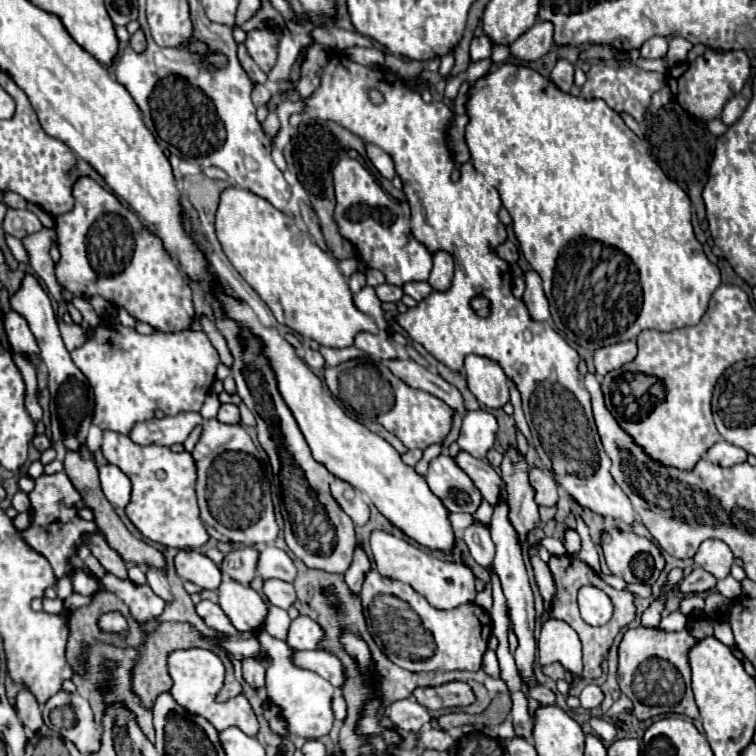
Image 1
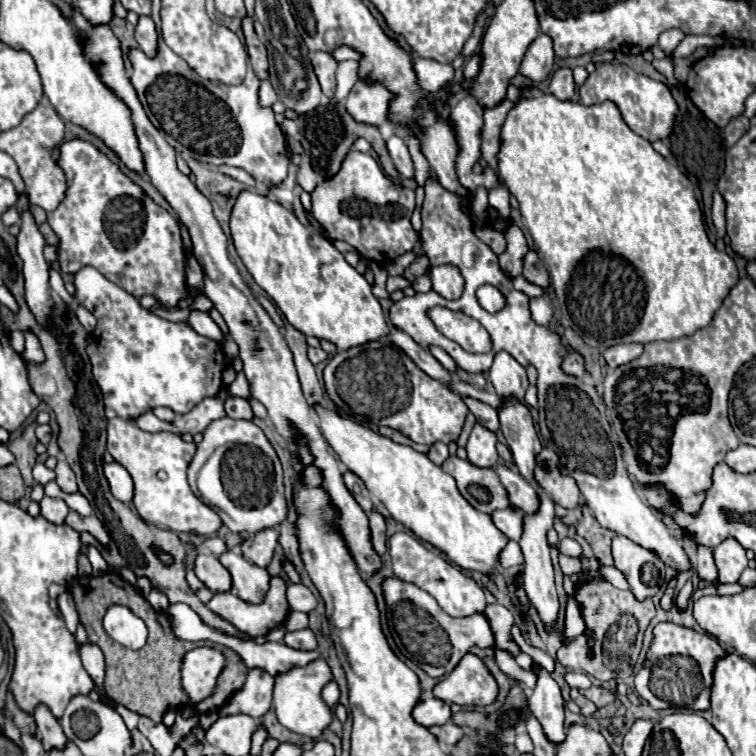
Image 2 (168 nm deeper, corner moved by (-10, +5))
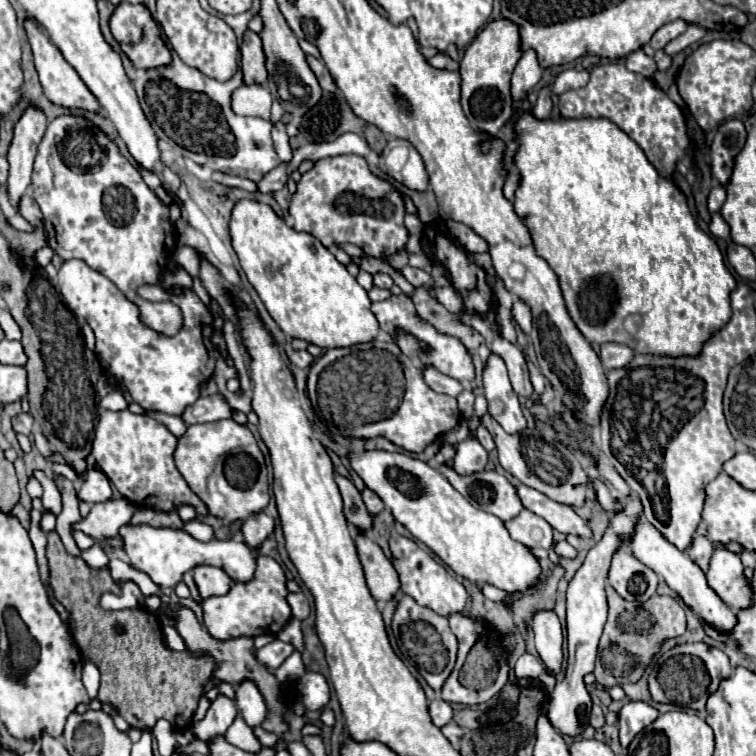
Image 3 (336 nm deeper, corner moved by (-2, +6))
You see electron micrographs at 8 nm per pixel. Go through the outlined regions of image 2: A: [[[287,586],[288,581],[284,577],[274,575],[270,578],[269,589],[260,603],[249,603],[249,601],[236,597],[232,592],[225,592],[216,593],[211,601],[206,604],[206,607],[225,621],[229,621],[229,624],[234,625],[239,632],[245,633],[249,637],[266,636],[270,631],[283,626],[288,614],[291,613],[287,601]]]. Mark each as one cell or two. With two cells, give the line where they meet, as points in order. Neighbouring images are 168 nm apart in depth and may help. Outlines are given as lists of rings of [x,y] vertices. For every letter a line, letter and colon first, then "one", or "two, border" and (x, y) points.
A: one

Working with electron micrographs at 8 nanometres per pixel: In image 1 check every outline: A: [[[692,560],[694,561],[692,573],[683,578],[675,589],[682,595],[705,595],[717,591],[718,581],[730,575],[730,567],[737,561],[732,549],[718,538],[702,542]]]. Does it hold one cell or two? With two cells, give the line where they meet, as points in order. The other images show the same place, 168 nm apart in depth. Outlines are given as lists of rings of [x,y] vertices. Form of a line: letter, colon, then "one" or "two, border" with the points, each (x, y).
A: two, border (694, 566), (706, 569), (719, 580)

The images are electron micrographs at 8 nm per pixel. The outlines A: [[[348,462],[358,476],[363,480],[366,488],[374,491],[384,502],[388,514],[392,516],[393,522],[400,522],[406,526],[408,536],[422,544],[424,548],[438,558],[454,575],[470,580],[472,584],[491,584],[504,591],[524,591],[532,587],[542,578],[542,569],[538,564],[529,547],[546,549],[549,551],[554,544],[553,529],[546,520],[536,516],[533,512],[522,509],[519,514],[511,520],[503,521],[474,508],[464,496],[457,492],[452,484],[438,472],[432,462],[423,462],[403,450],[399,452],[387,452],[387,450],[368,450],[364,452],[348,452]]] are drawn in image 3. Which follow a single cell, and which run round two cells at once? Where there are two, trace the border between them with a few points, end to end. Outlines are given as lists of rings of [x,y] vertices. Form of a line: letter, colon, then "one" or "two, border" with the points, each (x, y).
A: two, border (503, 521), (503, 526), (509, 535), (515, 541), (519, 541), (528, 547)

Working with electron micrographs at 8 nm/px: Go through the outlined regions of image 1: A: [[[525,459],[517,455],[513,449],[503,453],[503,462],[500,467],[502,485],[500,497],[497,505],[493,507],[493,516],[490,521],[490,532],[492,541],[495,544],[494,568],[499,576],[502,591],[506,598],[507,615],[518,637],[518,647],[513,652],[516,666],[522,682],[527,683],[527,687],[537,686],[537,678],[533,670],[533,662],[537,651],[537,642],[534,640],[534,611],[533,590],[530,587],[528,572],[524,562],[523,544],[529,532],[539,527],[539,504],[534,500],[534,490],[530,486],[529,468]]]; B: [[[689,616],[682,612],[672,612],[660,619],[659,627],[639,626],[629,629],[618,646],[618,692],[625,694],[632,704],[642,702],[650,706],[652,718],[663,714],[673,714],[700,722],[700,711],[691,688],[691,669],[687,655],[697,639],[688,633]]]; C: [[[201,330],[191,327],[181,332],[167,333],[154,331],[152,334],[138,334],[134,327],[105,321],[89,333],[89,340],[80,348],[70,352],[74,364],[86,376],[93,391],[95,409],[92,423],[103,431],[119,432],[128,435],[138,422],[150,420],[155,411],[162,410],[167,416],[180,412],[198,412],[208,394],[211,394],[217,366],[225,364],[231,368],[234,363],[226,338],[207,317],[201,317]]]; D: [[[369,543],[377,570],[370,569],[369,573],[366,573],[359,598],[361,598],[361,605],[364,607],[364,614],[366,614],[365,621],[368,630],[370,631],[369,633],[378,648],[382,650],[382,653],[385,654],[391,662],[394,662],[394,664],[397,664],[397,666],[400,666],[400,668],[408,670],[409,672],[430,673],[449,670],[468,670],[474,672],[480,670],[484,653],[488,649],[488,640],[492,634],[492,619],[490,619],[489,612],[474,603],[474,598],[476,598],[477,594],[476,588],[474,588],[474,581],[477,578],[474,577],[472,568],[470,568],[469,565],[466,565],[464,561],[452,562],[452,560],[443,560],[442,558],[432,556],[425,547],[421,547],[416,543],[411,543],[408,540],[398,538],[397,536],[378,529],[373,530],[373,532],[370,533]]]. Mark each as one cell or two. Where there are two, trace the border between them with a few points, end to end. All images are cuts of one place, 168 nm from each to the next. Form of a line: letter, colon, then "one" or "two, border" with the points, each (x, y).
A: two, border (503, 483), (506, 490), (506, 503), (509, 506), (509, 521), (522, 544)
B: two, border (659, 627), (665, 630), (686, 629)
C: two, border (202, 328), (202, 331), (217, 352), (221, 363)
D: two, border (376, 570), (386, 577), (411, 585), (435, 607), (447, 609), (462, 603), (473, 603)

